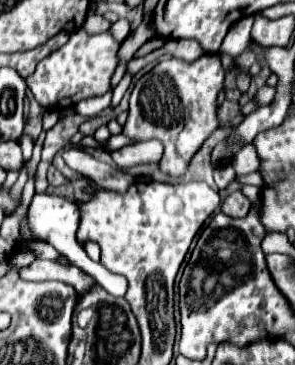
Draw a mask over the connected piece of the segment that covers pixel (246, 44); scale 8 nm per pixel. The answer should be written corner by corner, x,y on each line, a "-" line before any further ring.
247,16
247,18
239,20
239,22
229,30
229,34
225,36
223,46
221,46
221,52
225,52
225,54
237,58
237,56
241,56
241,52
249,50
251,44
253,44
253,40
251,40
251,36
249,36
253,23
253,16

